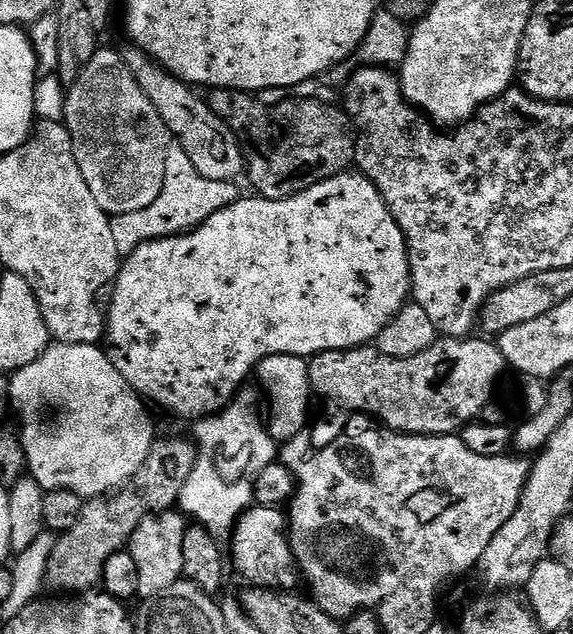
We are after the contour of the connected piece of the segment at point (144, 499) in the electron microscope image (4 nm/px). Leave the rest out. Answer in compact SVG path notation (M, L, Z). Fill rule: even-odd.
M164 438L153 441L146 462L127 486L111 497L90 498L83 503L81 515L69 531L56 539L44 581L64 596L92 592L101 585L103 569L110 556L123 551L131 542L134 532L153 514L173 509L180 501L180 493L190 480L196 463L196 447L184 438Z

